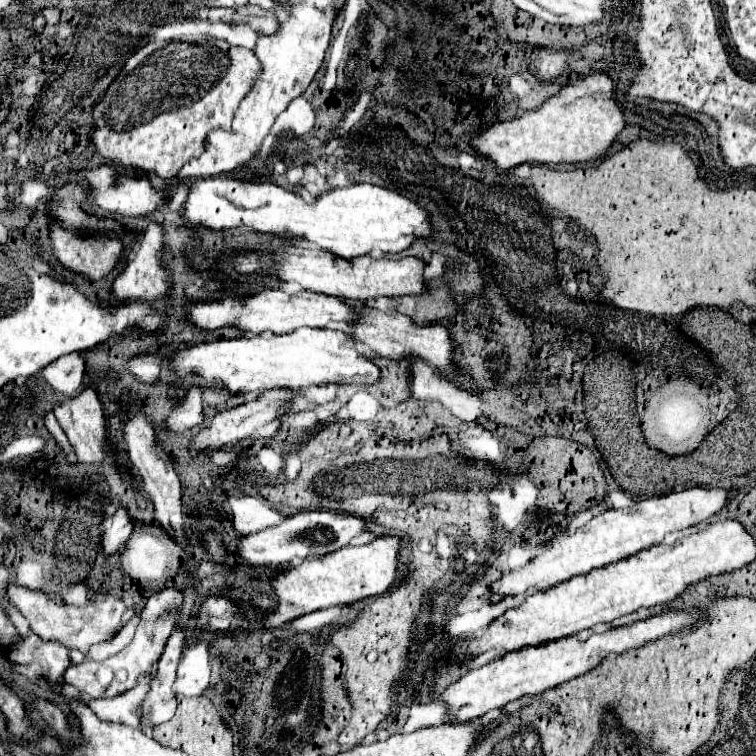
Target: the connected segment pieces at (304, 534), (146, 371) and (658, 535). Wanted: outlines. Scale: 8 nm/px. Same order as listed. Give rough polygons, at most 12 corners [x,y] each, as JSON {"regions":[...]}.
{"regions":[[[296,512],[248,534],[250,566],[300,564],[368,532],[360,516]],[[162,354],[134,356],[128,372],[154,384],[160,378]],[[686,488],[594,516],[490,586],[556,586],[718,514],[736,488]]]}

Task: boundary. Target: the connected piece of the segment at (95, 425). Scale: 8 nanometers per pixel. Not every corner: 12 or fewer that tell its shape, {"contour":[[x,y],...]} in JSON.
{"contour":[[84,388],[54,416],[84,464],[108,460],[128,490],[138,476],[108,440],[98,392]]}

